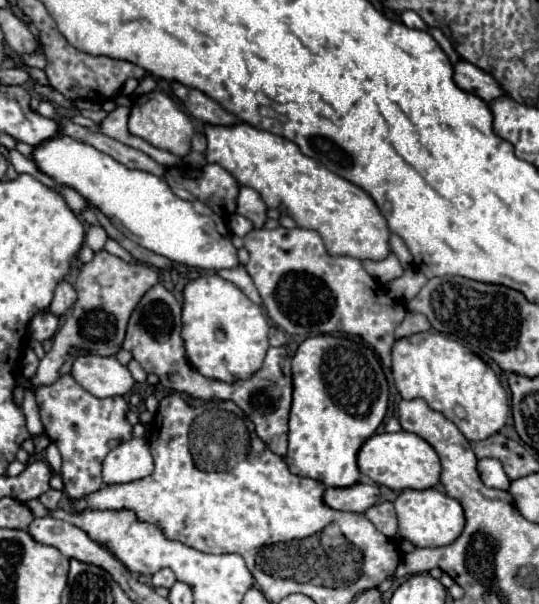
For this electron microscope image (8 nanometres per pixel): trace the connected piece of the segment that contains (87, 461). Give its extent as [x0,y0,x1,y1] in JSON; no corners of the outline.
[36,375,132,499]

